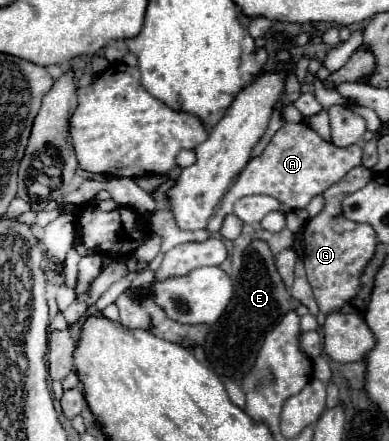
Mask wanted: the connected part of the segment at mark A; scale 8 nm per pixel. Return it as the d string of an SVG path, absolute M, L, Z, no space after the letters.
M283 123L283 127L273 135L265 151L259 157L253 157L247 163L247 167L239 173L237 181L225 193L221 207L217 209L213 219L209 219L205 229L209 233L217 233L223 217L233 211L233 203L245 195L271 195L279 199L287 209L303 209L315 195L323 193L327 187L343 179L359 163L361 145L341 149L325 141L307 123Z

